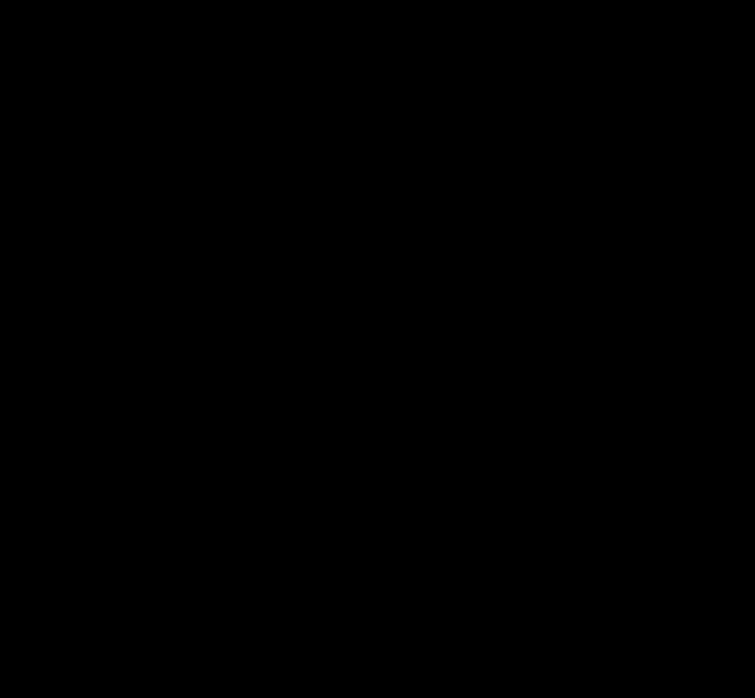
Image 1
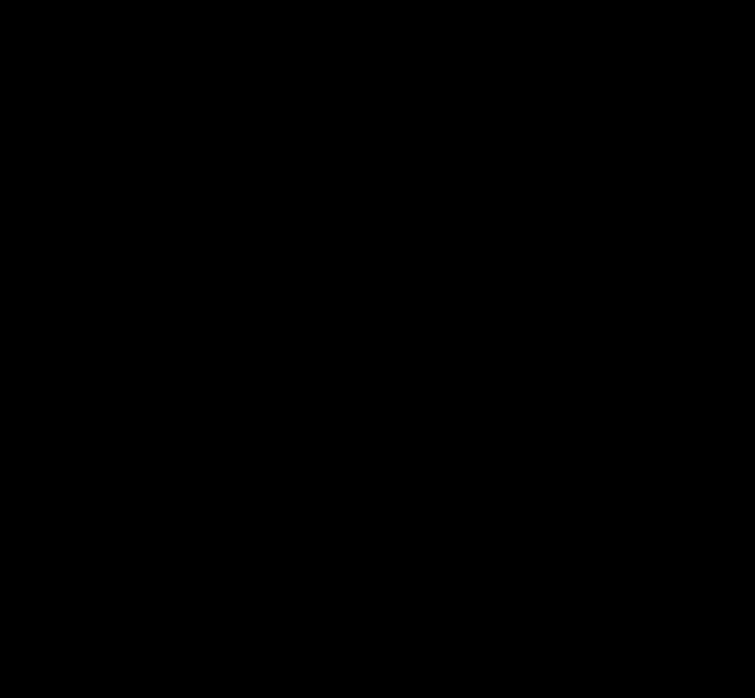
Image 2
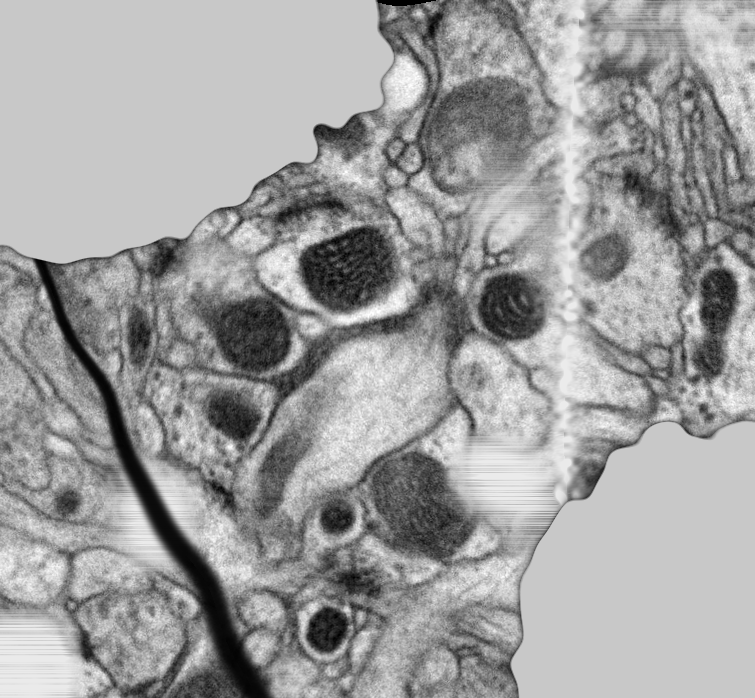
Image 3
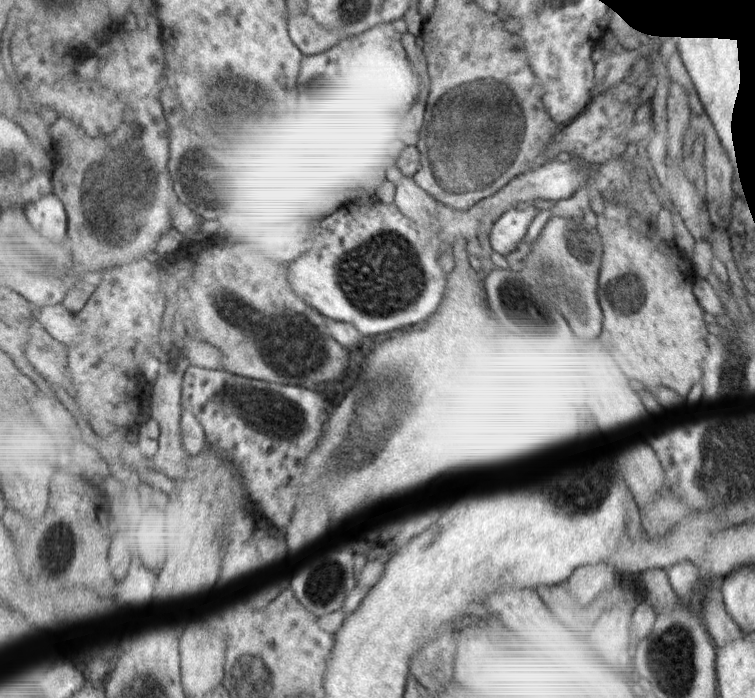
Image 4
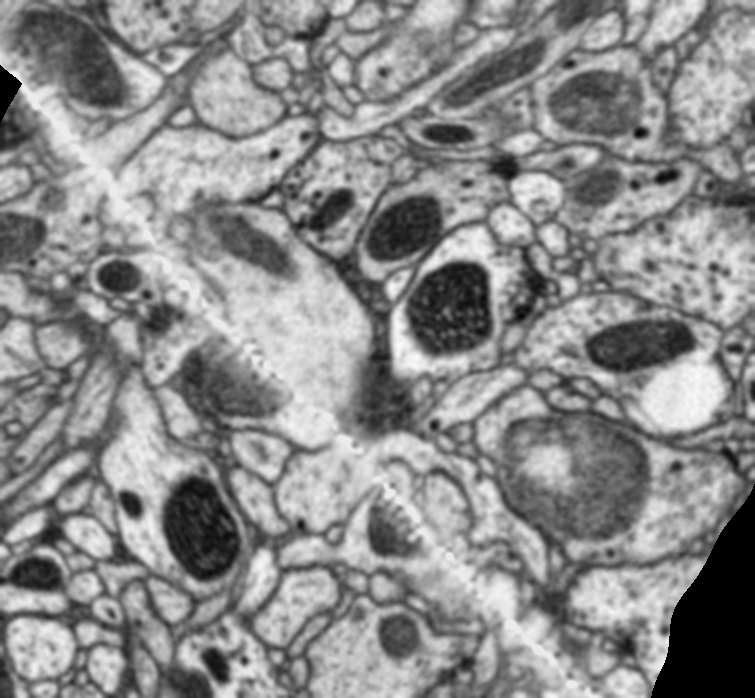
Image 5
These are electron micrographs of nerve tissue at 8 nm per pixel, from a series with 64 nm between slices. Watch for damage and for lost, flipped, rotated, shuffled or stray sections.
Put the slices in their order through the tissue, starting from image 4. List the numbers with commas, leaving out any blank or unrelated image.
4, 3, 5

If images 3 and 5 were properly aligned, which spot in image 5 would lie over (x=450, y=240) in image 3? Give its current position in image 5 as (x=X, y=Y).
(x=447, y=430)

